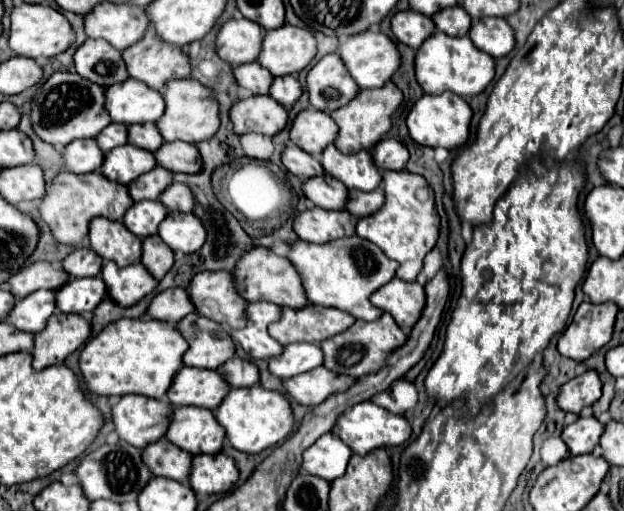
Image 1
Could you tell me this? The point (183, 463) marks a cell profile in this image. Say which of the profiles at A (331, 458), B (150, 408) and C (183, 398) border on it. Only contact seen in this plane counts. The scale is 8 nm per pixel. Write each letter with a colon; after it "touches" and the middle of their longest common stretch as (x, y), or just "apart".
A: apart
B: touches (153, 442)
C: apart

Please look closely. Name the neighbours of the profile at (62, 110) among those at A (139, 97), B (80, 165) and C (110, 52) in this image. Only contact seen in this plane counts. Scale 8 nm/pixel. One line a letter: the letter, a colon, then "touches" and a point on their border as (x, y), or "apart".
A: touches (104, 107)
B: touches (76, 139)
C: touches (86, 78)

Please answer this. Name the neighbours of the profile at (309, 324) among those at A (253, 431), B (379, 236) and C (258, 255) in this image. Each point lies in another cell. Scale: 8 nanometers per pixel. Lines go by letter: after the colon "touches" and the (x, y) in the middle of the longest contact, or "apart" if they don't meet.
A: apart
B: apart
C: touches (294, 307)

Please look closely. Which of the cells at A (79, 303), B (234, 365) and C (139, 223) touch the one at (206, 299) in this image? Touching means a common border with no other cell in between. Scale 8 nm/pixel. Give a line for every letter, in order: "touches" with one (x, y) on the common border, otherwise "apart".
A: apart
B: apart
C: apart

